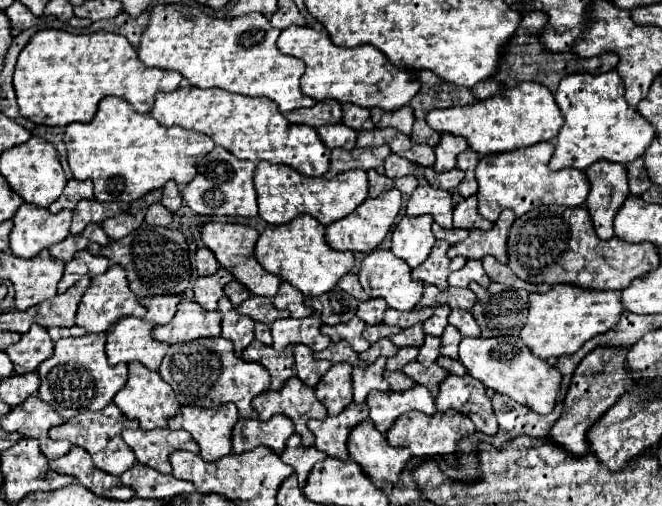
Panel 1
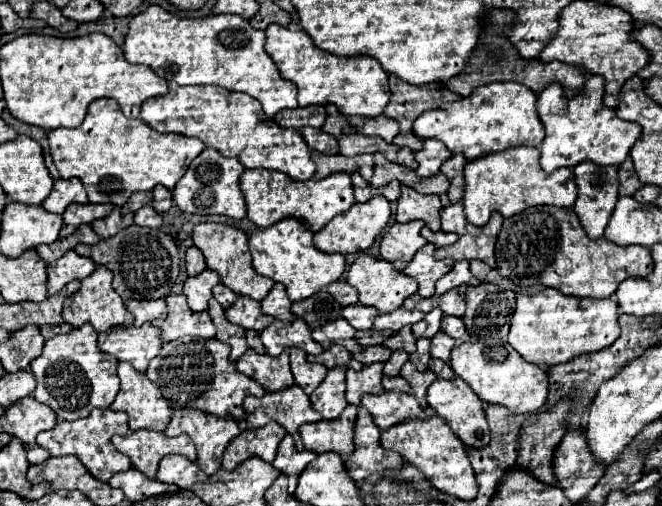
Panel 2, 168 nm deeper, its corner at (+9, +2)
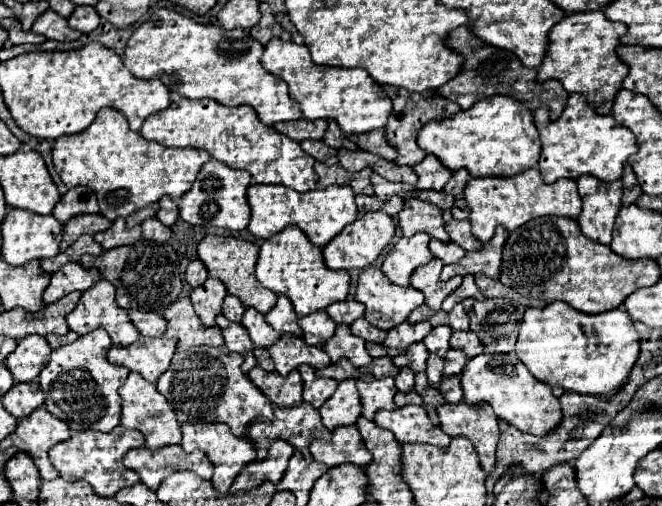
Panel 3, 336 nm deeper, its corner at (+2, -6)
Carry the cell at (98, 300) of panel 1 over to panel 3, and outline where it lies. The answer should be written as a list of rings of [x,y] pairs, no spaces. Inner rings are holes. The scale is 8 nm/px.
[[[99,279],[81,295],[77,307],[67,315],[67,325],[79,335],[105,329],[115,345],[131,345],[139,339],[139,331],[131,323],[127,311],[117,307],[115,287],[107,279]]]

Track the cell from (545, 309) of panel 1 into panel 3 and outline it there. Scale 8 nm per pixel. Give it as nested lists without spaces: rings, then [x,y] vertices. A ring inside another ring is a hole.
[[[553,301],[545,309],[529,307],[519,325],[519,339],[515,353],[519,361],[533,373],[535,379],[547,385],[559,385],[565,391],[579,395],[597,395],[611,399],[625,379],[633,363],[637,363],[641,335],[633,319],[621,309],[611,309],[599,315],[585,315],[563,301]]]

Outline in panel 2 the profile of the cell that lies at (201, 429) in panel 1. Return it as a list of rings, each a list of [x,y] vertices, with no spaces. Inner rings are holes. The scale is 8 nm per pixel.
[[[178,409],[172,413],[172,419],[164,431],[168,437],[176,437],[186,433],[198,451],[196,463],[206,475],[212,475],[222,461],[222,453],[230,439],[240,433],[238,421],[232,417],[218,419],[208,413],[192,411],[192,409]]]

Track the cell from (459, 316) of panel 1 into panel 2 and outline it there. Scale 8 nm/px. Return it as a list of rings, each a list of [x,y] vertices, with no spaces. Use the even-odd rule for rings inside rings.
[[[444,315],[442,317],[442,331],[446,331],[450,337],[454,337],[458,343],[464,343],[464,341],[470,341],[470,335],[462,323],[460,317],[448,317]]]

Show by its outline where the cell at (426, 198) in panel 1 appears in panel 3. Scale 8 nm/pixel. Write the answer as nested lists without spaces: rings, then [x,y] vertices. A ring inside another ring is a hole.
[[[403,199],[403,209],[399,211],[399,227],[403,237],[411,237],[419,231],[435,237],[439,241],[449,241],[449,235],[443,227],[443,217],[437,207],[419,199]]]

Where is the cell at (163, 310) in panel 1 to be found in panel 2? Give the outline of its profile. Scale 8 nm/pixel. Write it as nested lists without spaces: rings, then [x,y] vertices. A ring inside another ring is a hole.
[[[130,299],[126,301],[128,311],[134,315],[134,325],[142,325],[154,319],[164,319],[166,317],[166,301],[164,299]]]

